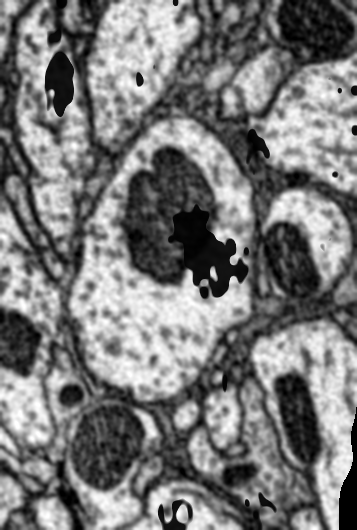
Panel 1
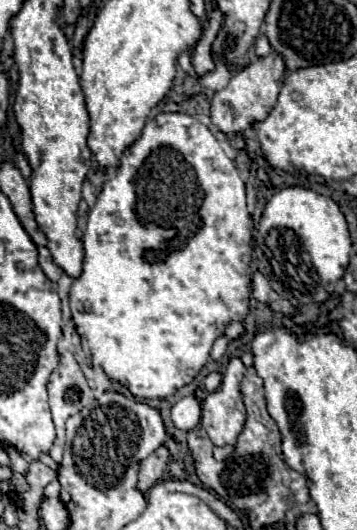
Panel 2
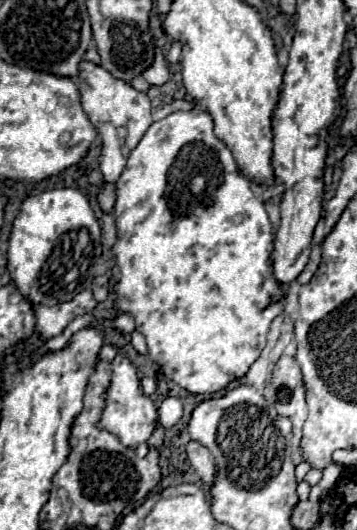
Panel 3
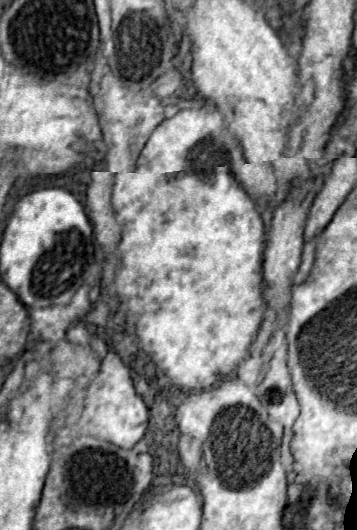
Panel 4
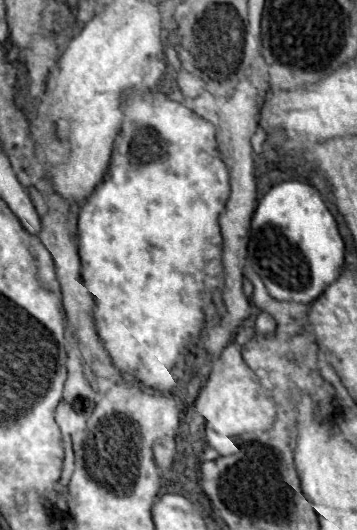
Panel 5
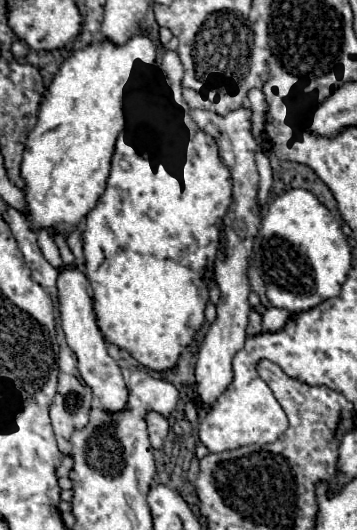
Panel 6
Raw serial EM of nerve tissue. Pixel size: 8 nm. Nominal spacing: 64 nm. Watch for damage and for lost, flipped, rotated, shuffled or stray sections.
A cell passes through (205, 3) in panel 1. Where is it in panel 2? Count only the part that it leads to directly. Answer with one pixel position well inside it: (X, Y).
(198, 6)

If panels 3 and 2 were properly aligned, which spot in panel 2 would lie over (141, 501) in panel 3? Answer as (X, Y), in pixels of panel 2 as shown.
(215, 501)

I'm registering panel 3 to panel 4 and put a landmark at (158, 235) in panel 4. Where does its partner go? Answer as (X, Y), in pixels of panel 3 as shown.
(167, 235)

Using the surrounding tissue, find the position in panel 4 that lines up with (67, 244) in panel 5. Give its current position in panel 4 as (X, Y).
(274, 251)

